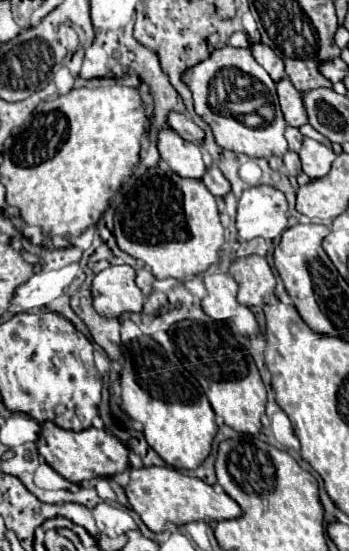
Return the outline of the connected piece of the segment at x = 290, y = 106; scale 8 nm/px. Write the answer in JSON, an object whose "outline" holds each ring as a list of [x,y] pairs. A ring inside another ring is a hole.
{"outline":[[[282,78],[276,82],[276,90],[278,90],[278,100],[280,100],[280,108],[282,114],[288,122],[288,126],[302,126],[308,122],[308,116],[304,112],[304,104],[300,100],[300,92],[292,86],[292,82],[288,78]]]}

